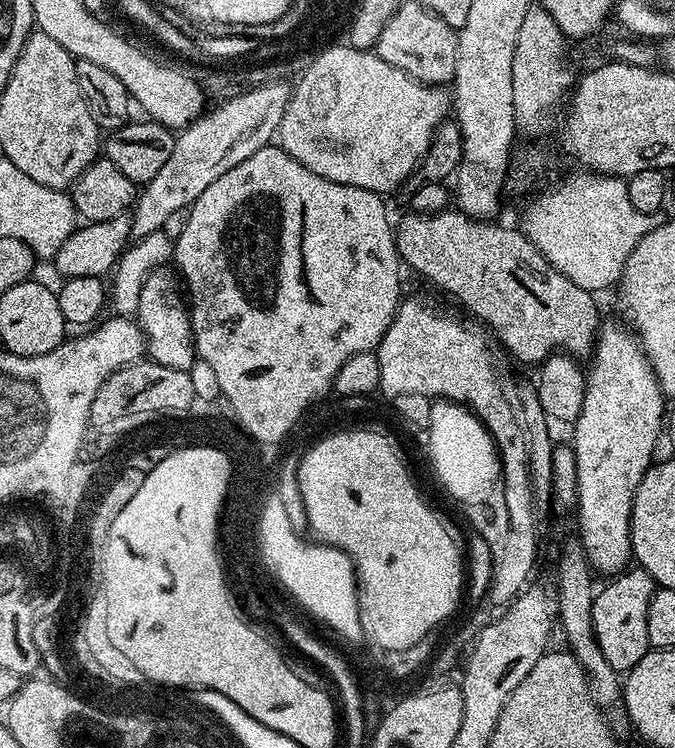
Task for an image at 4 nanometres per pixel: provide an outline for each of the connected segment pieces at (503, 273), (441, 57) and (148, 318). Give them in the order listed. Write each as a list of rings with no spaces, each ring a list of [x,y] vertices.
[[[459,210],[439,212],[433,216],[407,214],[395,225],[396,248],[401,261],[408,264],[424,280],[449,292],[464,308],[469,308],[481,325],[492,327],[491,335],[504,343],[505,348],[524,364],[539,366],[547,356],[563,354],[573,358],[593,355],[596,338],[602,327],[597,297],[570,282],[566,274],[554,270],[544,255],[528,241],[519,227],[507,228],[500,222],[475,220]]]
[[[406,2],[391,16],[374,49],[390,66],[433,86],[451,85],[458,62],[458,32],[418,2]]]
[[[159,268],[143,282],[136,320],[144,332],[146,350],[151,359],[170,369],[188,371],[196,359],[191,315],[177,277],[168,270]]]

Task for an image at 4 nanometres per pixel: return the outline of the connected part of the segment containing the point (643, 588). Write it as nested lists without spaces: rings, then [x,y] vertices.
[[[639,566],[629,567],[609,580],[612,581],[601,592],[599,589],[592,598],[594,634],[606,662],[610,662],[616,672],[627,674],[650,651],[648,611],[658,585],[652,575]]]

